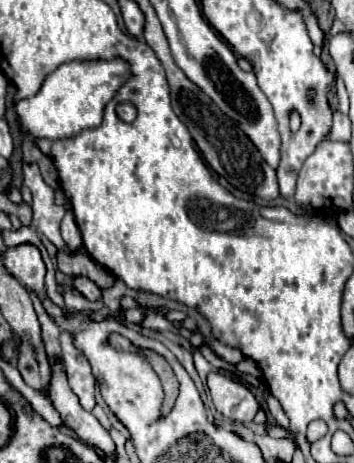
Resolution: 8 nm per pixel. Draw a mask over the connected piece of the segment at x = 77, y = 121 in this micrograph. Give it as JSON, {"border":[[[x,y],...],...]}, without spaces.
{"border":[[[82,59],[64,63],[46,77],[42,89],[34,97],[16,103],[22,129],[34,133],[36,139],[48,137],[54,141],[98,127],[104,117],[104,107],[130,77],[132,73],[124,59]]]}

